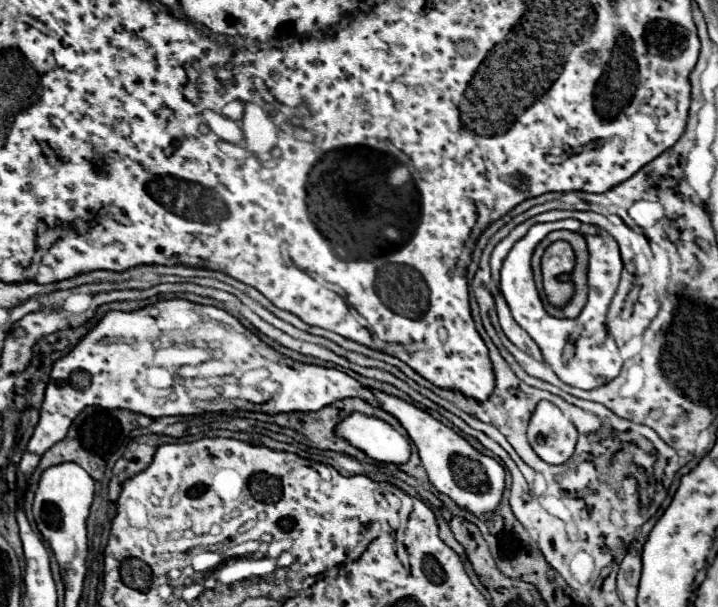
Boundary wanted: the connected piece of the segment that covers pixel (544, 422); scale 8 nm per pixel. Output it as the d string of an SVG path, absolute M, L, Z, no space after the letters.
M541 400L531 416L527 438L541 460L563 464L575 450L577 430L555 404Z

